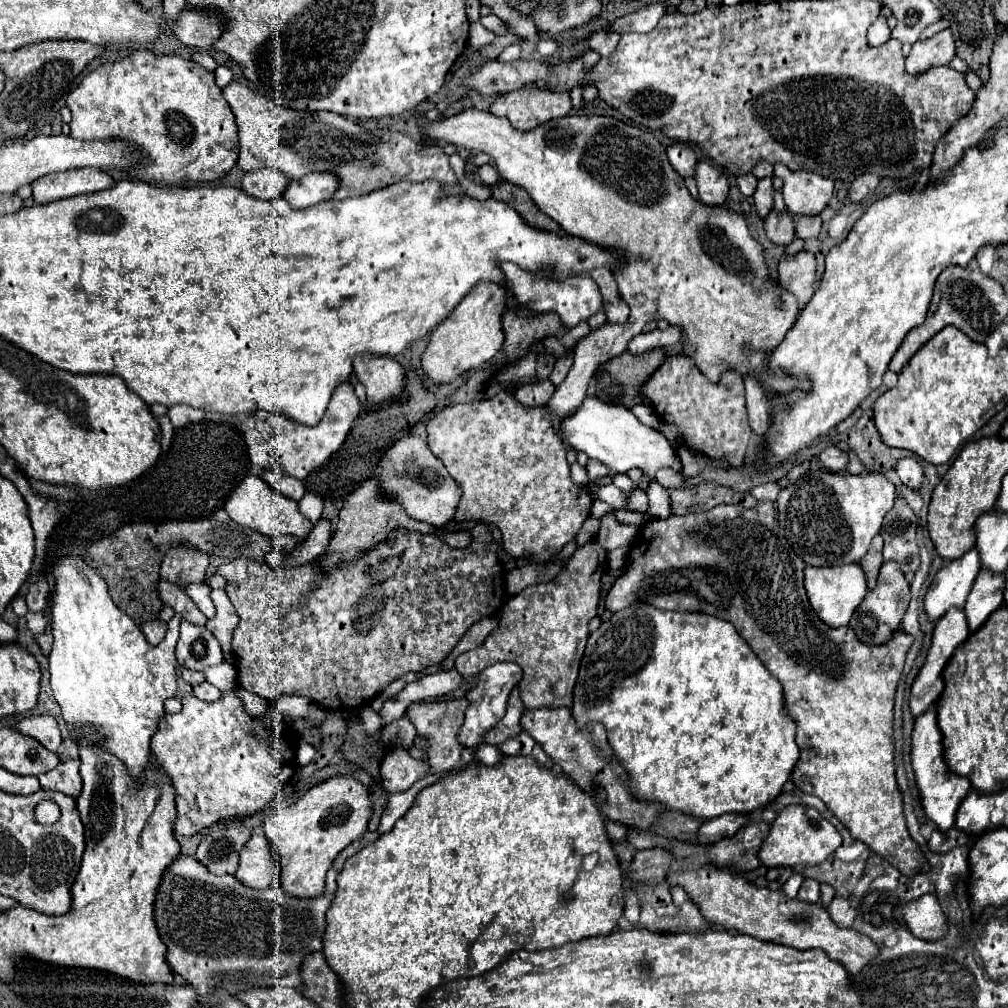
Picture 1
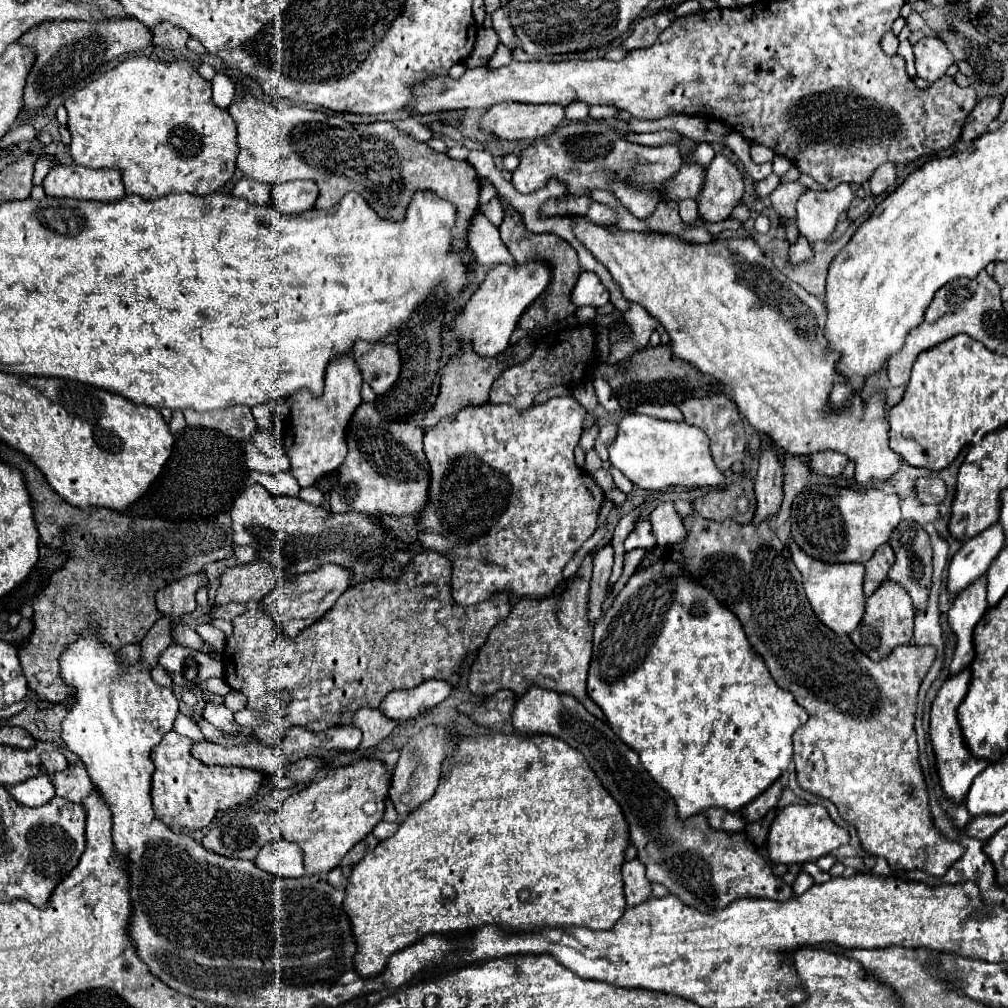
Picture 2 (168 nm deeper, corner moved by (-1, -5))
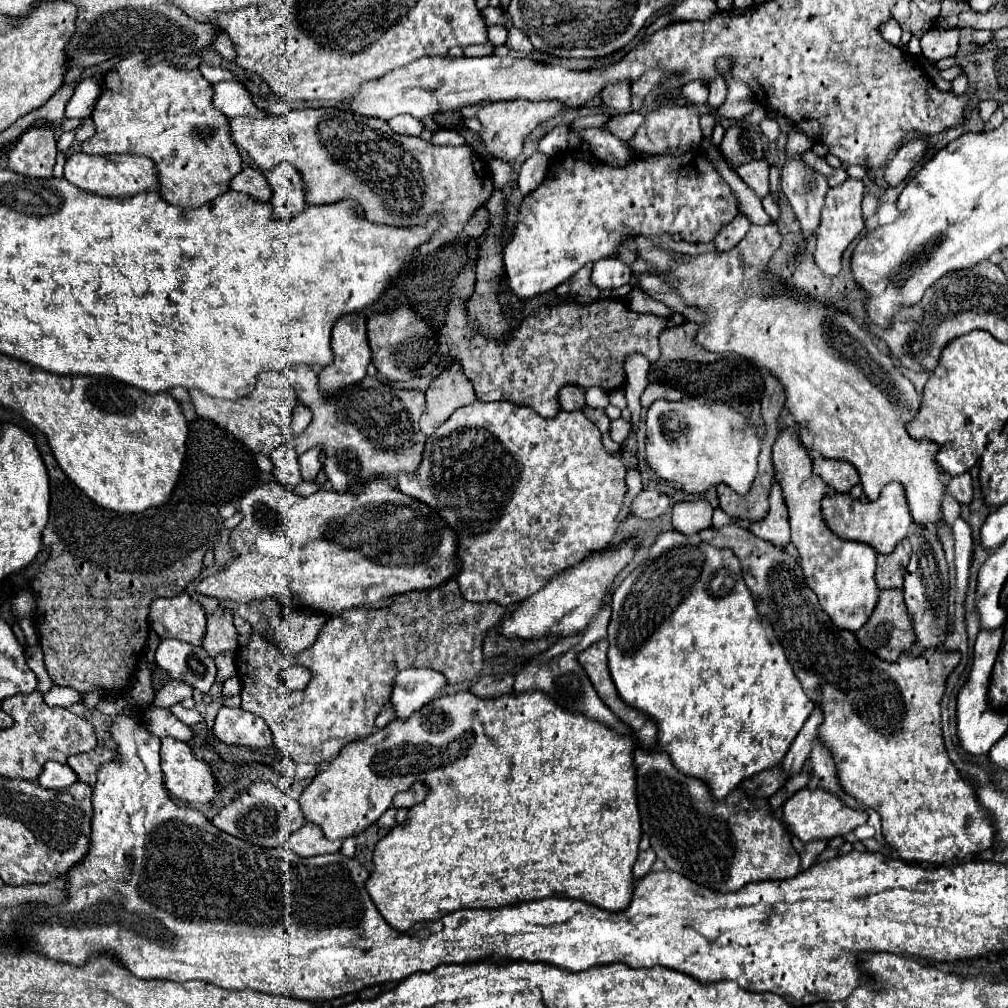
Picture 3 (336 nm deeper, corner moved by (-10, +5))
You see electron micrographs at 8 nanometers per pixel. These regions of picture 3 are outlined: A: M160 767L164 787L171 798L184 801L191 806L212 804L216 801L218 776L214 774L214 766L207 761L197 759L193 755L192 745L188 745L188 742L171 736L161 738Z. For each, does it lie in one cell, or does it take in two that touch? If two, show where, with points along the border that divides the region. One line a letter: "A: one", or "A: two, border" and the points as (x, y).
A: one

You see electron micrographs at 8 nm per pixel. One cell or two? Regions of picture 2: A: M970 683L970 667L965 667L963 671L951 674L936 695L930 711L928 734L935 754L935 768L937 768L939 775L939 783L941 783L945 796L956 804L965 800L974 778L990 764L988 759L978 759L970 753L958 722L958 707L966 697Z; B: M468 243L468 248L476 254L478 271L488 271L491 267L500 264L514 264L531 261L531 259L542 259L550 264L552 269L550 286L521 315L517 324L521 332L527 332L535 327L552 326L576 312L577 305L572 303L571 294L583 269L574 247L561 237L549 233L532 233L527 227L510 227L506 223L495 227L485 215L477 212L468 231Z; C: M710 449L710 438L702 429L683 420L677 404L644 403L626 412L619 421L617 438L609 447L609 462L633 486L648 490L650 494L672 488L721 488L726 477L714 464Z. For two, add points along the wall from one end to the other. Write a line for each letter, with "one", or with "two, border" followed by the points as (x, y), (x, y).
A: one
B: two, border (499, 227), (500, 238), (515, 261)
C: two, border (634, 411), (668, 420), (683, 420)

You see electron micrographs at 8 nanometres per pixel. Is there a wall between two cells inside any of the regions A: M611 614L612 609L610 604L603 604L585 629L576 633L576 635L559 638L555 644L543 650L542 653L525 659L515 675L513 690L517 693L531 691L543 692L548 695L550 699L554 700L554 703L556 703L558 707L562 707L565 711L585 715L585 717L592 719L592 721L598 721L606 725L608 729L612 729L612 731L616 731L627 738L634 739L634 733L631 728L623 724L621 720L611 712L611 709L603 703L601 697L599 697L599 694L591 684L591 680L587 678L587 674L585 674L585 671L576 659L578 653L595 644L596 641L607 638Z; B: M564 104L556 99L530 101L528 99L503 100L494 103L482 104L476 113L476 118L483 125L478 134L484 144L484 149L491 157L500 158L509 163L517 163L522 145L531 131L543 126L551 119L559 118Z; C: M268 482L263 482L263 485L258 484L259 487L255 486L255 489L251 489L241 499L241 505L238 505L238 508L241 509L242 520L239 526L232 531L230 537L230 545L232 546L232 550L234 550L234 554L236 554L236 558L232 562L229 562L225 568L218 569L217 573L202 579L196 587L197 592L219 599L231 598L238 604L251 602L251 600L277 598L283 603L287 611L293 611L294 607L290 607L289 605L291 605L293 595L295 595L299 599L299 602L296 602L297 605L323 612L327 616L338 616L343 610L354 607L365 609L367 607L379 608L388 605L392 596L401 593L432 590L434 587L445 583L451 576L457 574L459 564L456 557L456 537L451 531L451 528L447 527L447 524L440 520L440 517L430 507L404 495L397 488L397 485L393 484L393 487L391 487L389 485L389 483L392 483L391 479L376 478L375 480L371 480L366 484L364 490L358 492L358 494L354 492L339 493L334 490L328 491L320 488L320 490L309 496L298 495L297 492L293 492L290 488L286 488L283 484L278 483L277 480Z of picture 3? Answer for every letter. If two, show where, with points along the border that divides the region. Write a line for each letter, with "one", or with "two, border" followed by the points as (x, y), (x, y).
A: one
B: one
C: one

